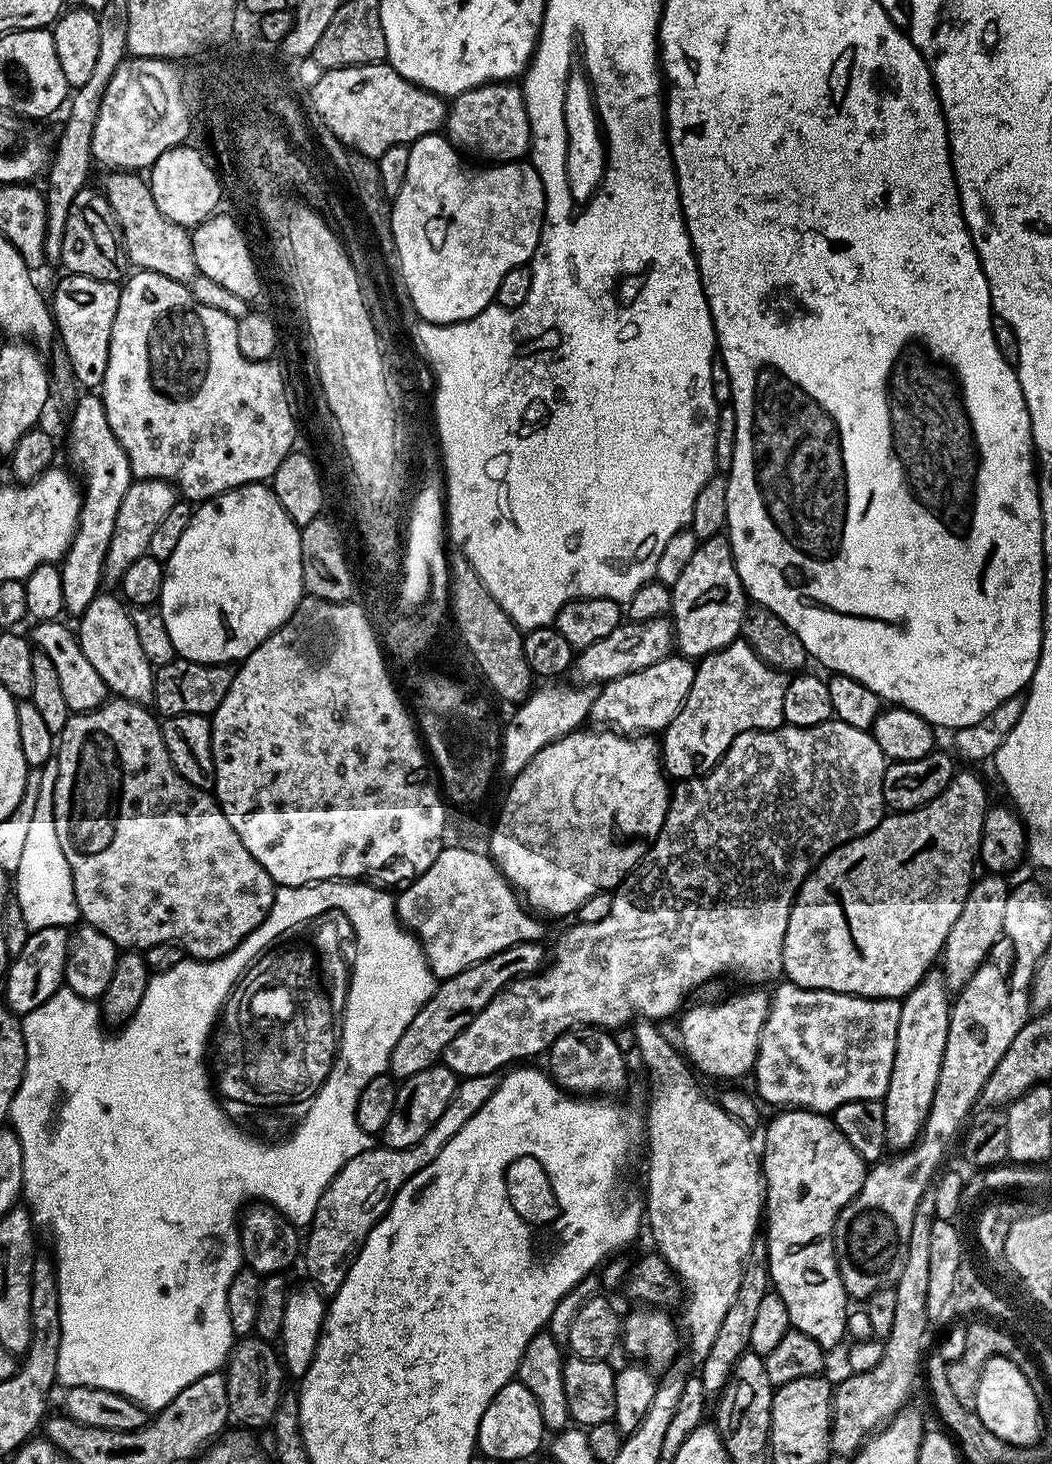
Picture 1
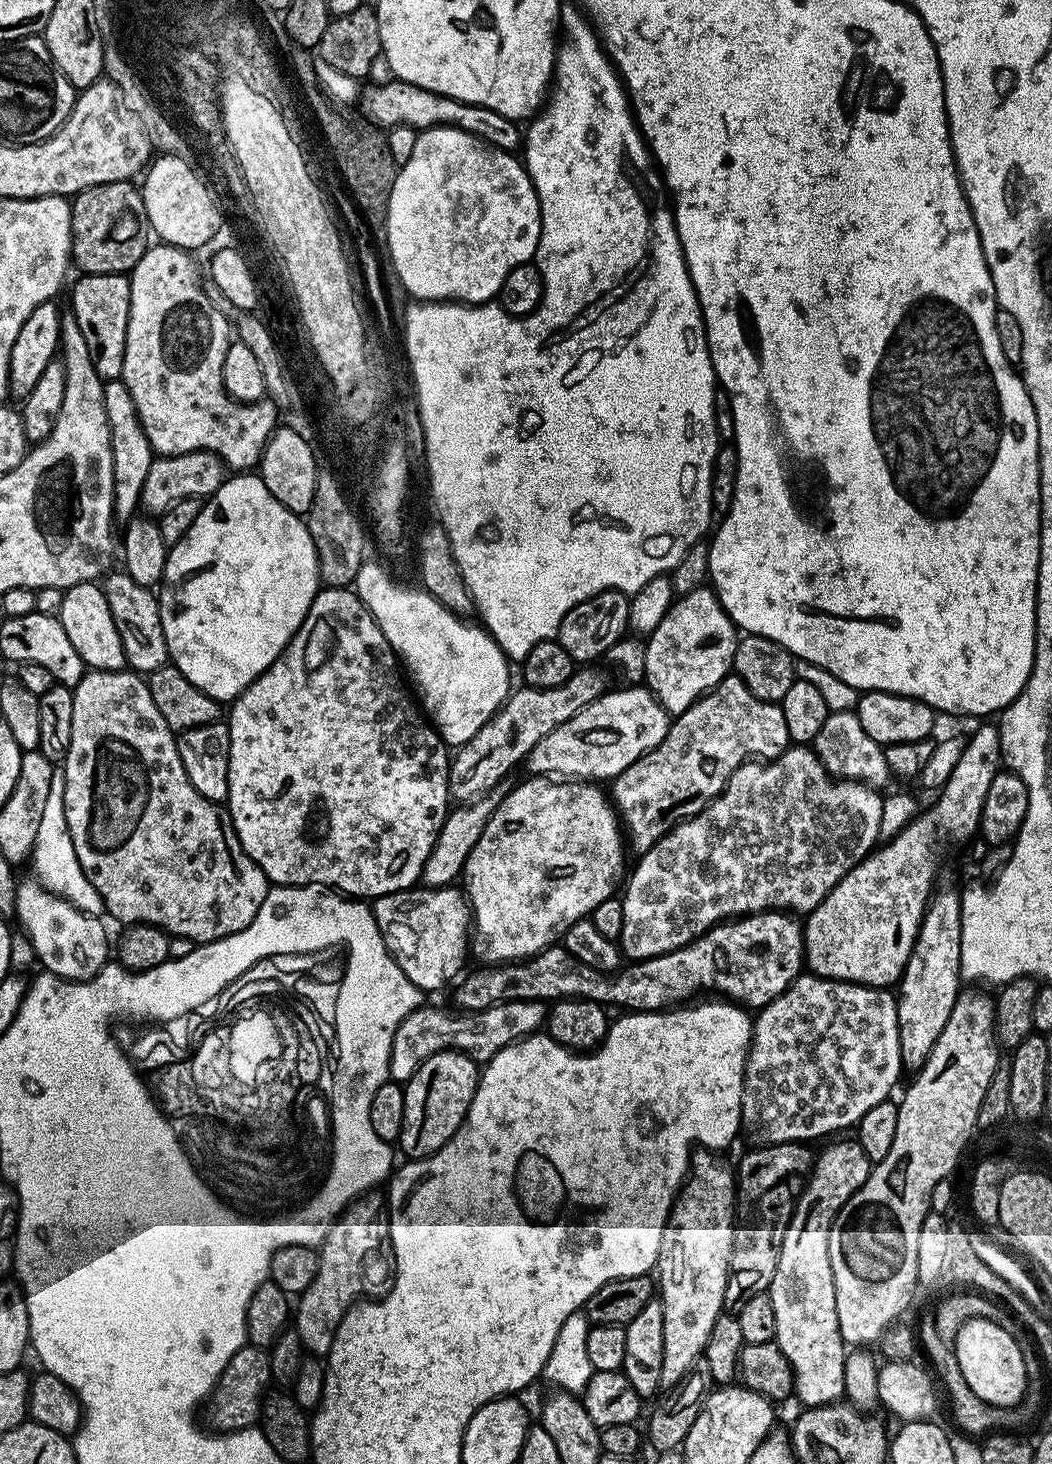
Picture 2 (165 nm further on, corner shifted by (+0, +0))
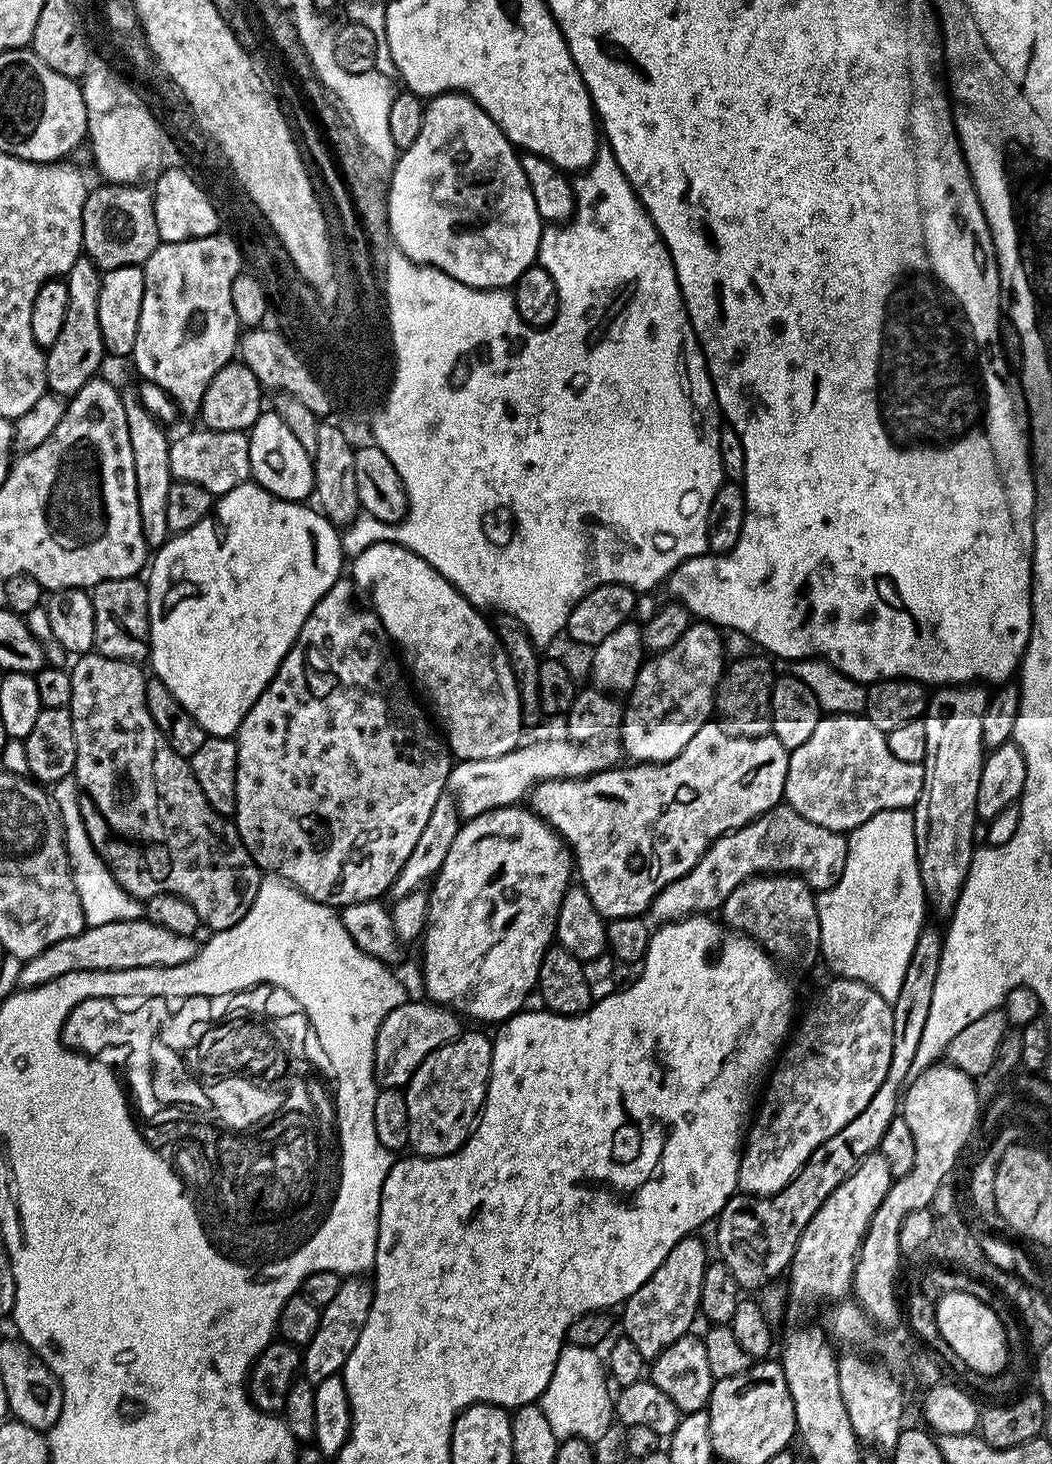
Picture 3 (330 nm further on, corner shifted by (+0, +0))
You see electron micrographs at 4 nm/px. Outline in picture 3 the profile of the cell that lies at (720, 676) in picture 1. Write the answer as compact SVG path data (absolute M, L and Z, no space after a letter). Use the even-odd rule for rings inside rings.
M709 722L702 726L702 730L698 730L698 734L694 734L694 738L690 738L690 742L686 742L686 750L682 750L682 754L678 754L667 764L642 764L638 762L633 766L628 766L632 768L624 768L625 766L607 768L605 772L596 772L592 776L583 776L577 780L544 780L532 789L530 807L559 836L564 837L565 844L572 850L579 887L584 888L586 894L590 894L590 902L594 902L594 910L598 910L598 914L603 916L605 921L644 916L651 909L652 900L656 895L666 886L670 886L670 882L686 875L702 858L702 854L708 852L708 848L715 840L722 838L727 832L733 832L746 826L751 820L756 820L762 814L766 814L784 800L789 751L786 746L782 746L782 742L778 742L776 736L771 734L766 736L732 736L723 723Z

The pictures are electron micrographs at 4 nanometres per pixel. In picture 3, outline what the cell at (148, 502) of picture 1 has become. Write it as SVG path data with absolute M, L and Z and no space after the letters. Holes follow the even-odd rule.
M201 427L200 432L184 432L168 445L170 470L173 481L194 482L202 486L214 498L225 496L234 486L245 483L251 477L250 442L247 432L215 432Z

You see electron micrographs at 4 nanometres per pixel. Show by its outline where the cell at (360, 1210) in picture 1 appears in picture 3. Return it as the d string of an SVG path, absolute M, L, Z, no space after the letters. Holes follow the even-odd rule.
M348 1278L341 1283L338 1295L336 1295L330 1306L321 1308L318 1330L314 1338L303 1345L302 1348L302 1376L309 1380L313 1386L322 1382L322 1378L341 1375L346 1366L346 1358L354 1350L358 1338L362 1335L362 1326L366 1326L366 1318L372 1309L372 1297L374 1288L364 1278Z

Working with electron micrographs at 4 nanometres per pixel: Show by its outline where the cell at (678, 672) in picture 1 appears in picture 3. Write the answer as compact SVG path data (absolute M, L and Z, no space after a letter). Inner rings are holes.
M569 738L544 740L541 744L517 746L513 752L498 758L478 758L453 763L448 775L447 791L456 802L456 810L461 817L471 818L486 814L495 808L511 808L529 795L537 784L544 780L577 780L605 772L607 768L617 767L622 760L622 748L615 739L603 742L576 743Z

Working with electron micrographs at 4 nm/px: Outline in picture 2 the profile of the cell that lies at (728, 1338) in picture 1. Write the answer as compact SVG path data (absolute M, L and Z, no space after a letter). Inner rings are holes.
M804 1142L752 1146L735 1169L736 1229L724 1295L725 1309L733 1314L772 1287L780 1243L814 1163L814 1152L808 1148Z

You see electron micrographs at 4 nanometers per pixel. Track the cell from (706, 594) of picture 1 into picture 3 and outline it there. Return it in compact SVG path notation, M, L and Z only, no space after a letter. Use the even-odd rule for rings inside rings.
M707 622L689 623L688 629L664 652L657 652L651 658L645 659L636 679L636 684L626 696L626 707L623 709L623 723L618 729L618 740L622 745L622 752L632 762L642 764L667 764L682 750L686 750L686 742L702 730L702 726L709 723L716 703L716 688L720 685L720 678L724 674L726 659L724 660L724 644L720 641L719 627Z

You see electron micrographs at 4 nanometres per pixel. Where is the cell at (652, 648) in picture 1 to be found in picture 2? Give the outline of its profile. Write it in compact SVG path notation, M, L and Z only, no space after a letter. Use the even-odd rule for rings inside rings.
M580 666L573 671L571 678L562 682L562 686L553 688L530 688L509 691L504 705L496 711L470 738L470 742L455 749L448 766L448 794L453 801L471 802L497 787L499 780L504 780L512 772L516 763L527 761L530 750L550 734L562 722L574 718L580 708L590 706L598 697L609 691L610 684L596 666Z

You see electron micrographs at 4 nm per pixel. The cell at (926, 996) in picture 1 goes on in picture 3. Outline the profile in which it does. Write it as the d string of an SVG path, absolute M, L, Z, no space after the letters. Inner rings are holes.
M940 686L931 693L928 702L928 711L923 717L926 726L926 758L924 759L924 789L918 798L918 802L911 809L914 818L914 842L916 843L916 857L918 858L918 870L922 878L922 886L924 887L924 898L929 909L932 908L938 915L943 918L951 917L953 910L956 909L958 898L962 894L962 886L968 877L970 870L970 862L974 851L974 826L978 823L976 814L976 803L978 802L978 778L982 778L982 766L986 749L984 739L982 738L982 714L986 714L986 706L988 705L989 693L983 692L980 686Z

